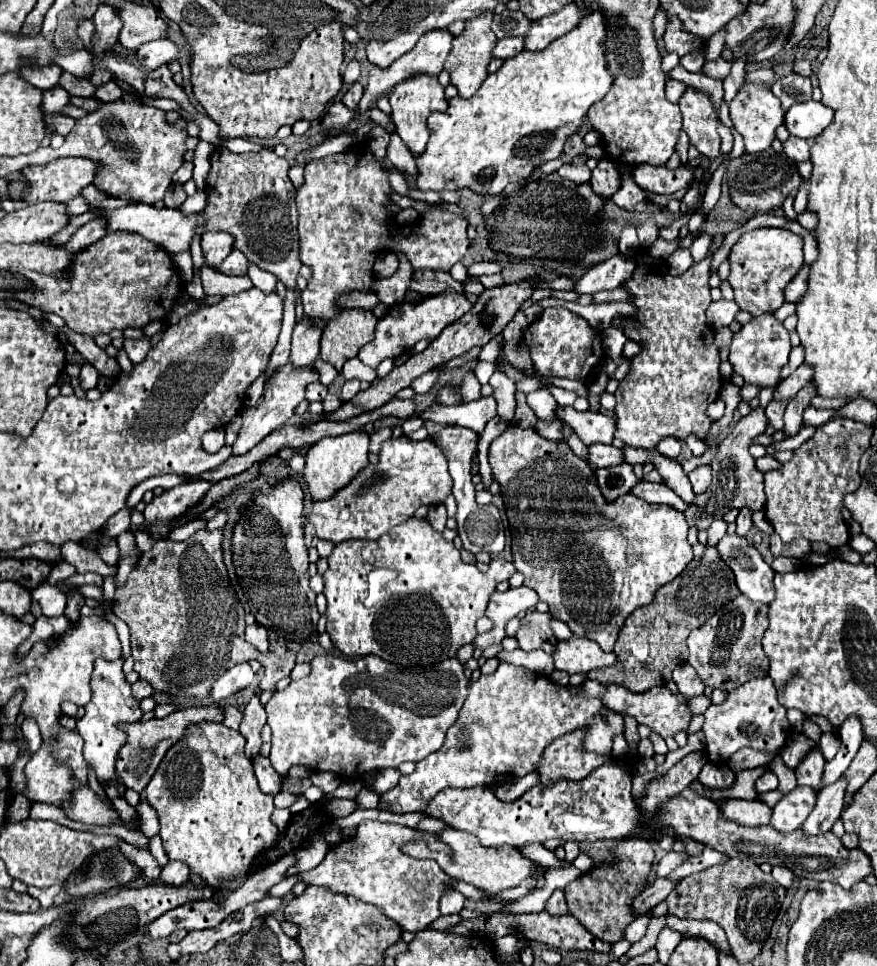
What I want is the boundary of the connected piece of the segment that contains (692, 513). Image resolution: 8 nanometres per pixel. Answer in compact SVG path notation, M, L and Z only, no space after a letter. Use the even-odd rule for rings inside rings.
M758 407L750 411L750 415L742 417L732 433L724 437L720 443L720 451L716 453L712 465L712 483L706 489L706 493L700 493L694 497L694 501L688 505L684 517L686 519L704 519L704 523L710 523L708 519L722 519L730 509L734 509L732 503L744 503L744 507L750 507L752 511L762 511L766 503L764 495L764 473L760 473L754 465L752 455L748 453L748 447L752 443L752 437L764 433L768 421L764 415L764 409Z

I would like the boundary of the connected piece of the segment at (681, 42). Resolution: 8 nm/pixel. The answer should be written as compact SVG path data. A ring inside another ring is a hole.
M678 17L668 19L666 33L664 33L664 43L666 43L666 51L678 53L680 57L684 57L688 53L698 53L706 47L706 39L684 31L684 23Z

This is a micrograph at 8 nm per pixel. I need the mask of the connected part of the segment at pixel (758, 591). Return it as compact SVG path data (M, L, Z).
M738 533L724 535L716 543L716 549L720 559L724 559L724 563L734 571L736 585L742 595L760 603L770 603L774 599L774 571L764 563L746 537Z

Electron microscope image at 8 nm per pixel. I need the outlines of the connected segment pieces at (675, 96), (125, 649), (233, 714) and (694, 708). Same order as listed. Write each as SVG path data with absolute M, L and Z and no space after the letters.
M674 79L666 81L666 99L670 103L678 103L680 97L684 95L684 91L686 91L686 85L682 81L674 81Z
M112 609L106 613L106 619L110 619L110 622L116 627L122 645L121 658L125 659L131 653L129 627L126 625L126 623L114 615Z
M226 707L226 719L224 719L224 725L230 727L230 729L238 729L240 723L244 719L244 713L238 711L236 707Z
M696 695L696 697L690 697L686 699L686 705L688 709L692 711L692 715L700 715L706 711L706 707L710 705L710 699L706 695Z

